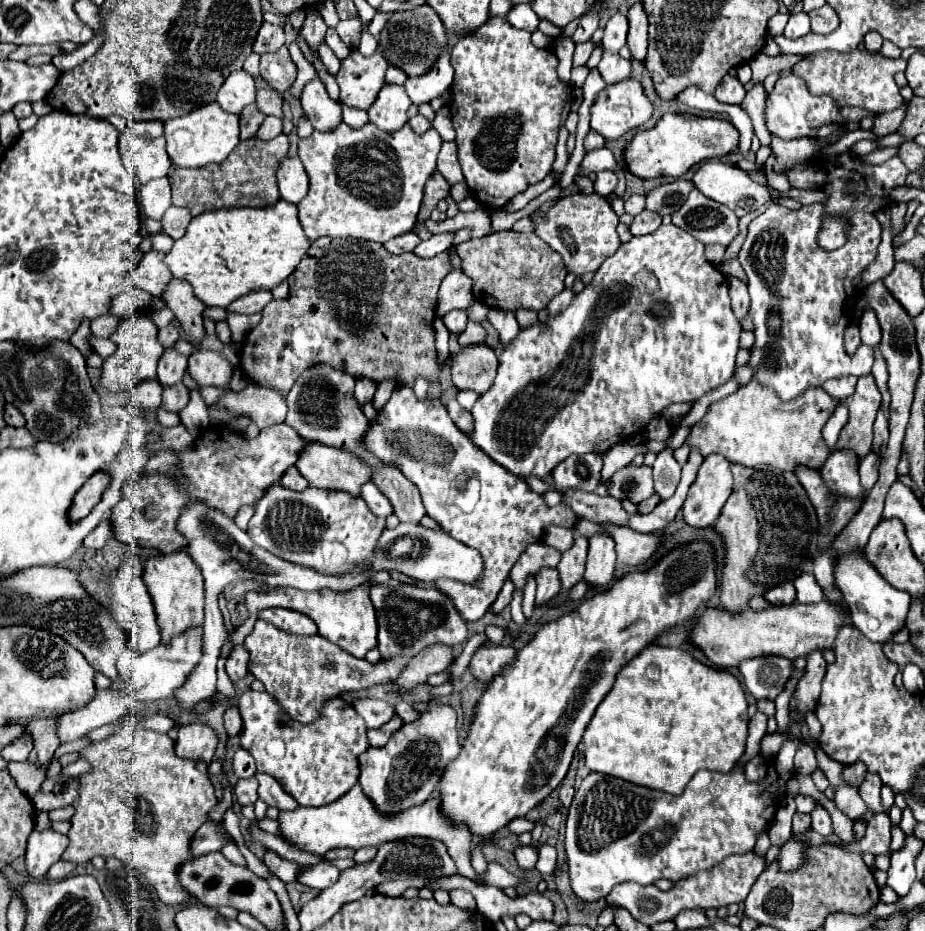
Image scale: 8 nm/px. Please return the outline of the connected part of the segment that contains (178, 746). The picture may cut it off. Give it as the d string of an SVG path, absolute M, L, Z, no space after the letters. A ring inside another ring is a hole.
M187 724L179 728L175 740L175 754L189 760L211 762L217 746L217 734L205 724Z

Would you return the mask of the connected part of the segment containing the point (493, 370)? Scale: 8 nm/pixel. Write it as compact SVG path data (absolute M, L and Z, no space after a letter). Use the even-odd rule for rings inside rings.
M471 344L461 348L457 356L453 356L451 372L453 384L459 390L475 390L479 394L487 392L497 374L497 356L487 344Z

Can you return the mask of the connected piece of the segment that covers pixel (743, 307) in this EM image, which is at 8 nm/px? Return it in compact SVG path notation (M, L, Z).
M729 276L729 294L731 294L731 306L733 312L737 316L737 320L741 320L747 310L749 310L749 292L747 292L747 282L735 276Z

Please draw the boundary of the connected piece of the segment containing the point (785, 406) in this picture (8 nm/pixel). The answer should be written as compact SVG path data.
M751 380L731 396L711 404L703 420L689 428L685 444L699 450L703 456L717 452L729 462L739 462L743 466L767 464L777 470L793 470L803 462L805 466L819 470L829 454L821 430L837 404L839 402L823 388L807 390L807 394L801 394L791 402L779 402L771 388Z

